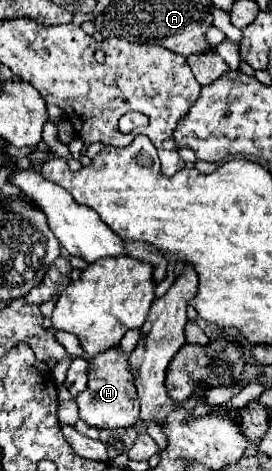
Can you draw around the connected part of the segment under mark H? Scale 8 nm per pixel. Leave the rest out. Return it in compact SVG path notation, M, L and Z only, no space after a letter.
M112 347L102 355L96 355L88 367L88 389L76 397L80 419L96 429L120 429L134 425L140 413L140 405L136 399L136 389L132 383L132 375L128 371L128 357Z

